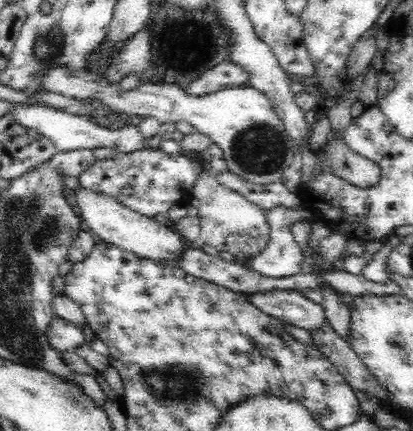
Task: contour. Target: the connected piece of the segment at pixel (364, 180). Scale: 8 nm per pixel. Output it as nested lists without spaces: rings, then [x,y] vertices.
[[[334,139],[328,142],[326,148],[322,150],[330,154],[339,181],[349,182],[363,189],[376,186],[380,178],[378,166],[364,157],[350,152],[350,149],[346,149],[342,142],[342,139]]]

